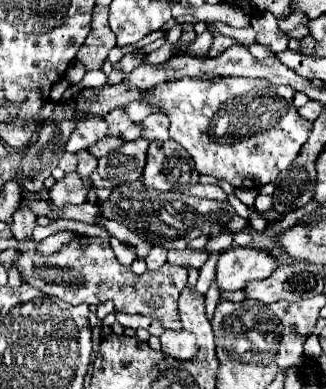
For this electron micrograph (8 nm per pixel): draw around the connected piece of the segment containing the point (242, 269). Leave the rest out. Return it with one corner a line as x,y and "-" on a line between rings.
232,246
220,254
216,266
216,282
222,292
242,290
252,280
262,280
278,268
274,256
260,248

